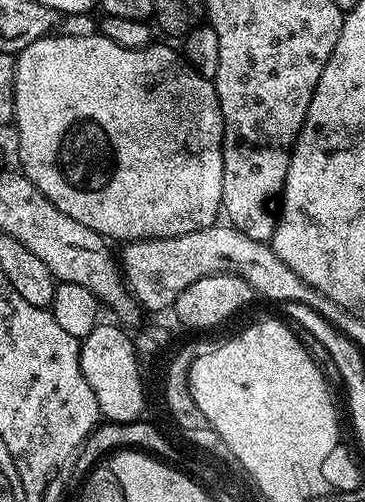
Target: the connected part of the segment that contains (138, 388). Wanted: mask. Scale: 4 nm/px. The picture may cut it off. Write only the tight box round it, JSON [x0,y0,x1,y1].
[80,324,144,421]

